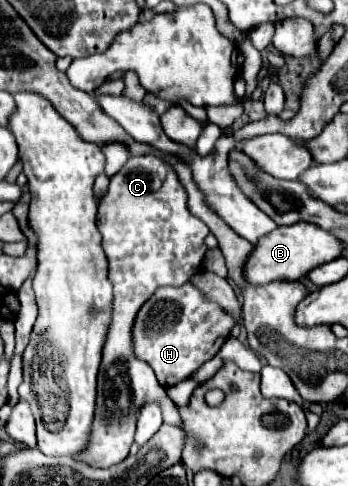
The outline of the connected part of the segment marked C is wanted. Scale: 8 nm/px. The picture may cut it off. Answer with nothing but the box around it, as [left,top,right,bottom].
[74,154,208,468]

